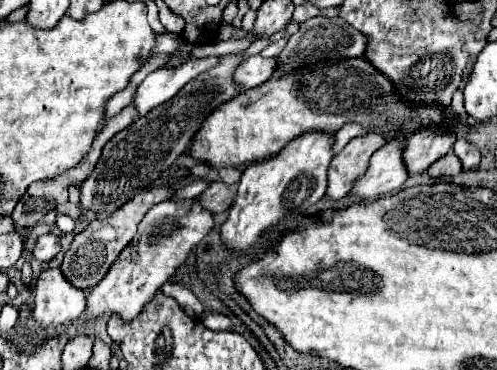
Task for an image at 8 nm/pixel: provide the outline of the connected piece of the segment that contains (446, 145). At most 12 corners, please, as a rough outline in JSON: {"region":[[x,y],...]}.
{"region":[[414,133],[402,147],[408,175],[452,149],[450,133]]}

